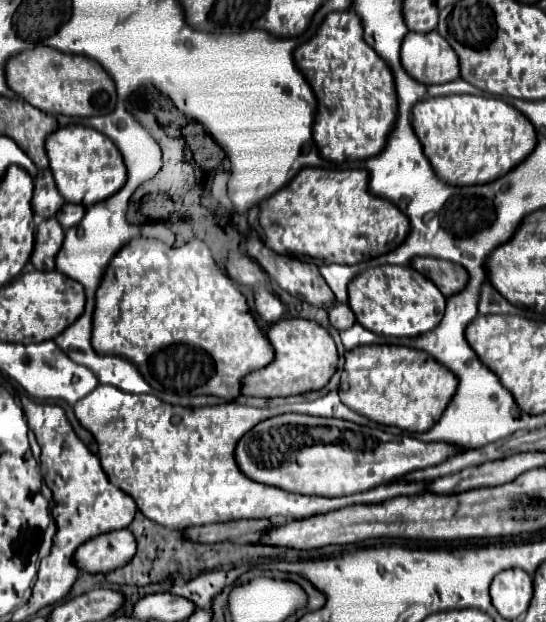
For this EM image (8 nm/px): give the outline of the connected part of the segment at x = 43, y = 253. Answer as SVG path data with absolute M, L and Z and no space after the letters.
M52 217L40 223L36 233L36 245L32 251L32 265L36 269L54 269L54 257L64 241L64 229L60 229L60 223Z

